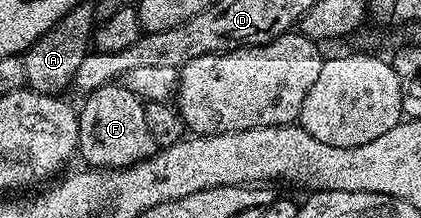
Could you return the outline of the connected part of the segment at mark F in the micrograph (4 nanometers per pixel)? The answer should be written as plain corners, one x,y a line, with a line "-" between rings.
120,82
108,83
88,92
84,96
85,104
79,107
79,141
77,149
80,158
85,158
90,168
112,169
114,167
130,167
144,159
150,159
158,150
157,142
151,137
151,129
147,129
145,103
131,89

